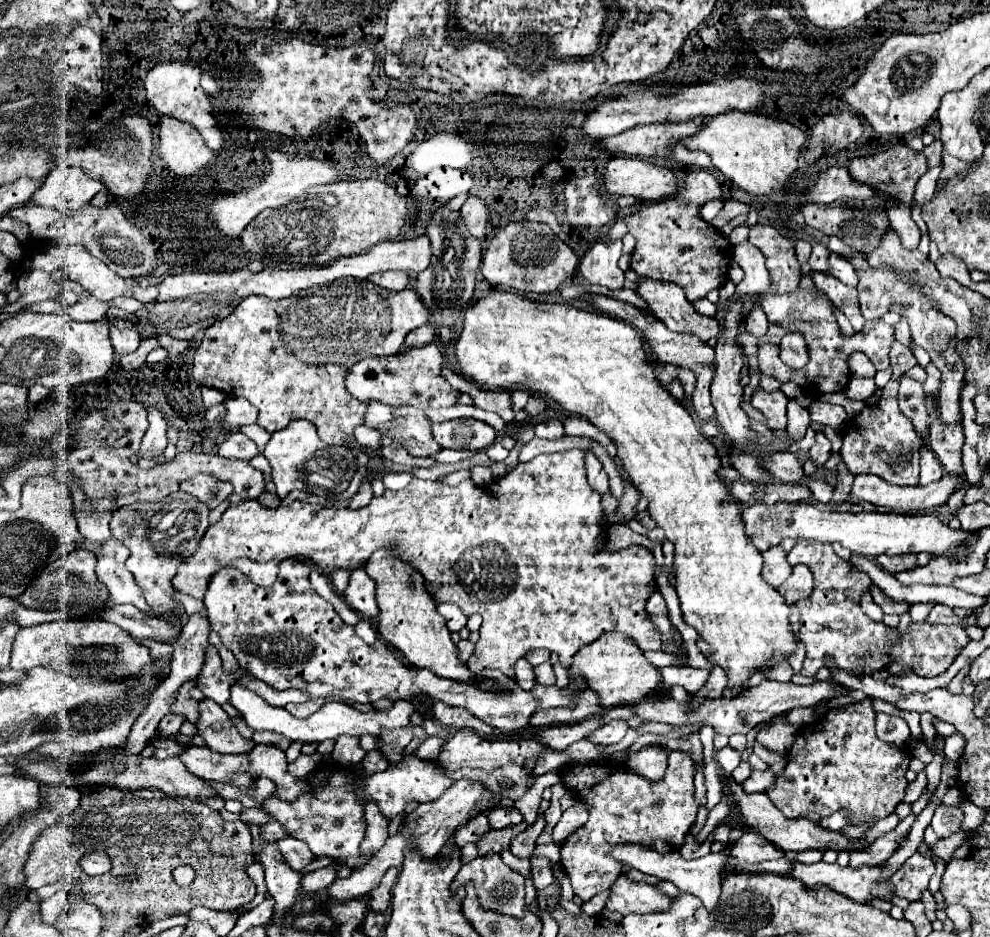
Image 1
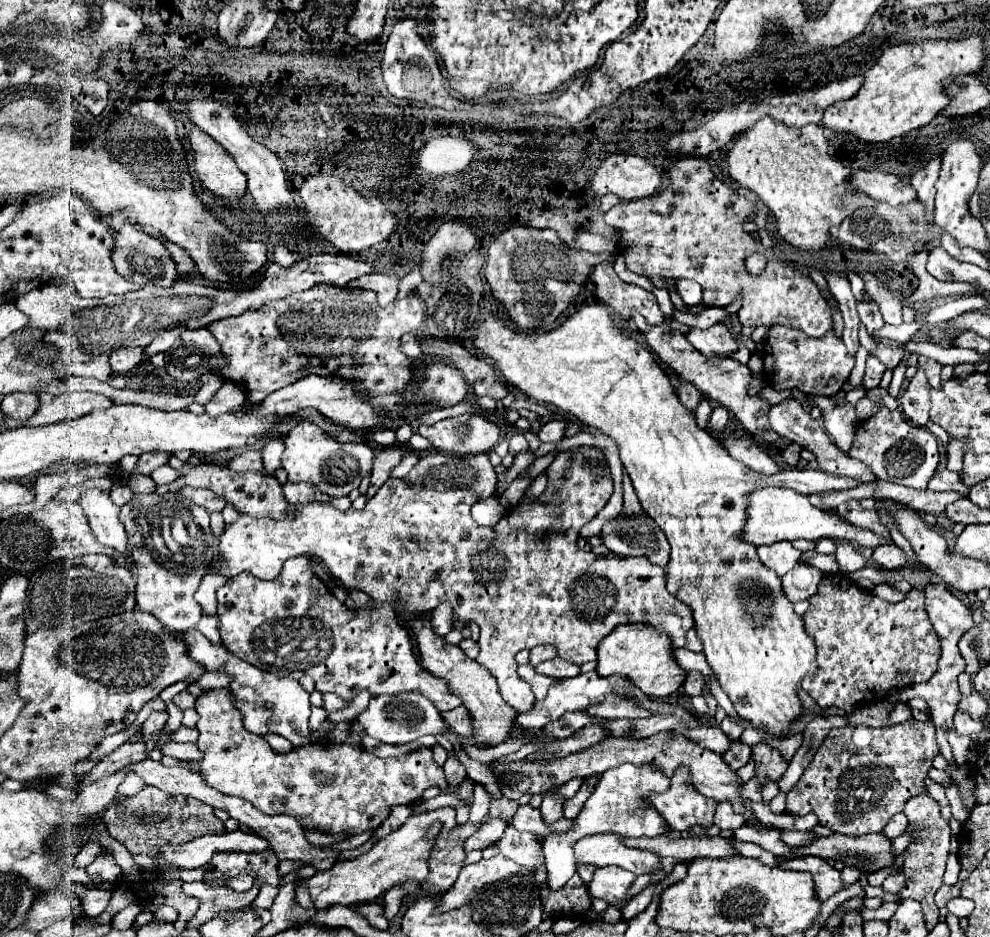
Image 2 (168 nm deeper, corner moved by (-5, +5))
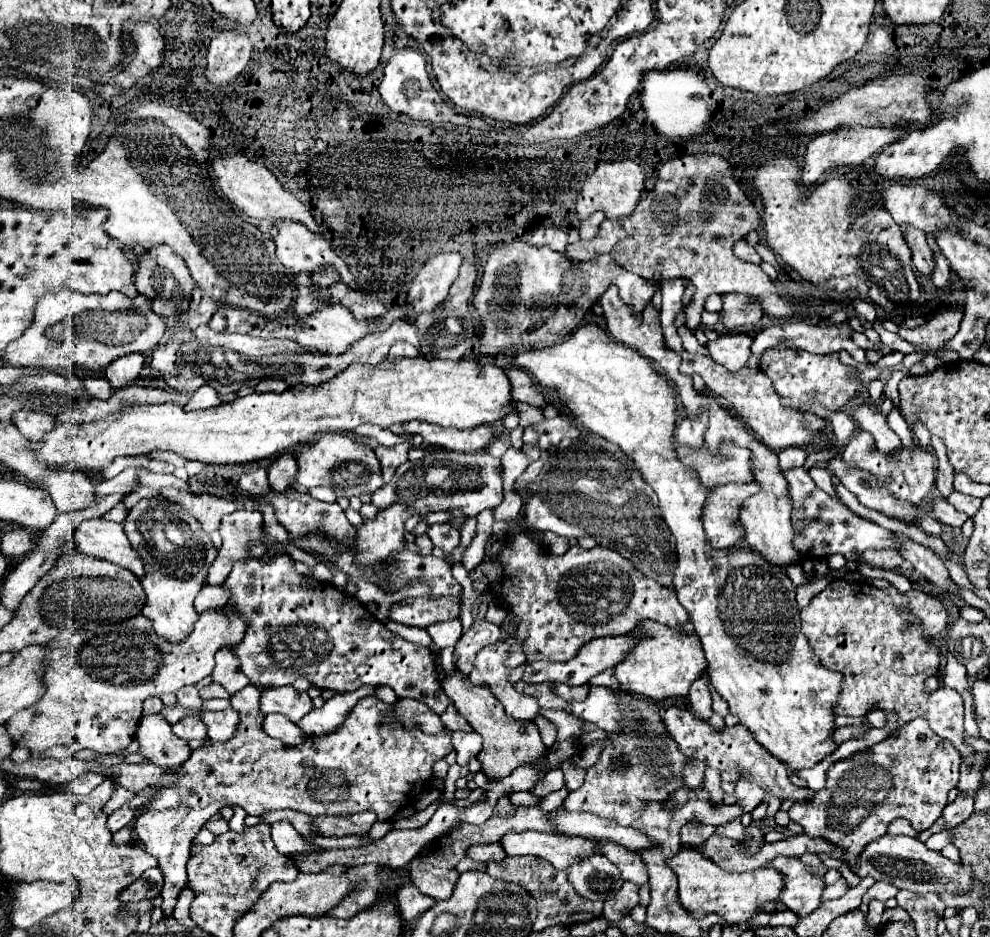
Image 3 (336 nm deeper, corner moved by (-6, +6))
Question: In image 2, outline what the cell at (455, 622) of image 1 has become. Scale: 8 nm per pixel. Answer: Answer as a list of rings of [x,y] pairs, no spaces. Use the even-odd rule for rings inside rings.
[[[447,602],[439,604],[433,610],[431,624],[433,624],[433,630],[437,634],[441,634],[441,636],[445,636],[445,634],[449,634],[453,630],[453,610],[451,610],[451,606],[447,606]]]

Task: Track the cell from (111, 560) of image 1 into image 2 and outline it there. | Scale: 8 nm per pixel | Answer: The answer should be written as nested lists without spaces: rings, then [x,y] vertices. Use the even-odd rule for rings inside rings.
[[[87,490],[79,504],[83,506],[85,516],[89,518],[89,526],[97,540],[103,546],[115,550],[115,566],[125,566],[125,570],[133,570],[133,558],[127,548],[127,534],[123,524],[119,522],[119,506],[115,506],[109,498],[109,492],[103,490]]]

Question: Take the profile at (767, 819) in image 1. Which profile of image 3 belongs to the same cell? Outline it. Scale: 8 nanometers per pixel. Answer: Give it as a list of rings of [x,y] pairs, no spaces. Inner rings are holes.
[[[690,759],[688,765],[684,767],[684,781],[686,781],[686,785],[688,787],[692,787],[692,785],[700,787],[704,783],[704,769],[706,769],[706,765],[702,761]]]

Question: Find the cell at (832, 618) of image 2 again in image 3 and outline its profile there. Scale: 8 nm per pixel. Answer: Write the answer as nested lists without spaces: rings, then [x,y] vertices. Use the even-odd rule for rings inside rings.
[[[834,579],[810,601],[810,605],[800,611],[800,619],[802,633],[824,667],[840,671],[846,679],[846,691],[834,708],[836,715],[864,717],[876,709],[896,713],[898,721],[890,733],[892,737],[908,721],[922,717],[930,723],[930,729],[938,737],[948,739],[960,751],[960,755],[974,751],[962,741],[962,695],[954,689],[936,689],[930,695],[924,693],[926,677],[930,677],[940,665],[938,647],[948,629],[948,611],[936,597],[918,589],[902,595],[892,585],[886,589],[876,589],[864,581],[852,583],[846,579]],[[900,607],[908,607],[918,621],[908,623],[902,617]],[[924,635],[932,635],[936,643],[926,643]]]

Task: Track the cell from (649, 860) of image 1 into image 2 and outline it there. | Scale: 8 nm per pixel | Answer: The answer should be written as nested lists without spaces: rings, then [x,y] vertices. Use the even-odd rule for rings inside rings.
[[[615,832],[585,836],[575,844],[575,860],[595,866],[621,866],[633,874],[661,872],[661,858],[651,850],[623,846],[623,836]]]

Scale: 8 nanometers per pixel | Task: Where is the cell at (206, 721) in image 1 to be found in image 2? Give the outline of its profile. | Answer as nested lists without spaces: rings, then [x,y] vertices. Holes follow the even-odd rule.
[[[215,688],[215,690],[203,692],[197,698],[195,710],[199,714],[197,744],[199,744],[199,750],[203,750],[205,754],[203,760],[199,760],[197,764],[201,766],[201,774],[205,782],[223,794],[241,796],[243,800],[251,802],[263,814],[293,816],[305,830],[317,830],[321,834],[331,834],[331,836],[339,836],[339,834],[359,836],[363,832],[375,830],[389,816],[391,806],[415,804],[421,800],[423,790],[431,786],[439,788],[443,794],[451,794],[463,800],[473,796],[475,784],[471,782],[471,778],[465,776],[461,784],[451,786],[445,778],[443,766],[439,766],[433,760],[431,748],[419,748],[399,758],[377,758],[377,756],[367,754],[361,748],[359,736],[363,734],[363,728],[359,724],[351,724],[351,730],[349,730],[351,736],[343,744],[337,744],[333,740],[321,740],[321,744],[311,742],[303,748],[295,748],[289,754],[275,754],[271,746],[263,740],[263,736],[251,734],[249,730],[243,728],[243,716],[239,716],[239,710],[233,706],[233,698],[227,688]]]

